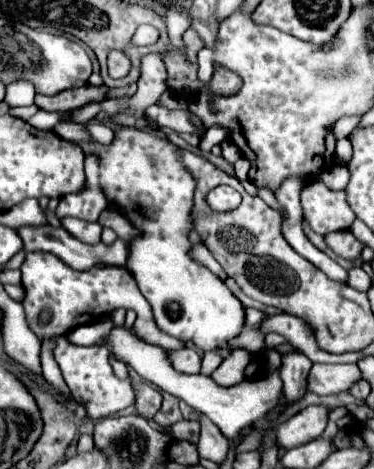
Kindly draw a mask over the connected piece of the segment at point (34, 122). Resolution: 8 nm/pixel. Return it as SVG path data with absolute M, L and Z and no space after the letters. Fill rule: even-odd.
M39 110L35 116L31 116L27 122L33 126L33 128L41 128L41 130L53 130L53 126L57 122L61 122L61 116L67 116L69 112L45 112L45 110Z

